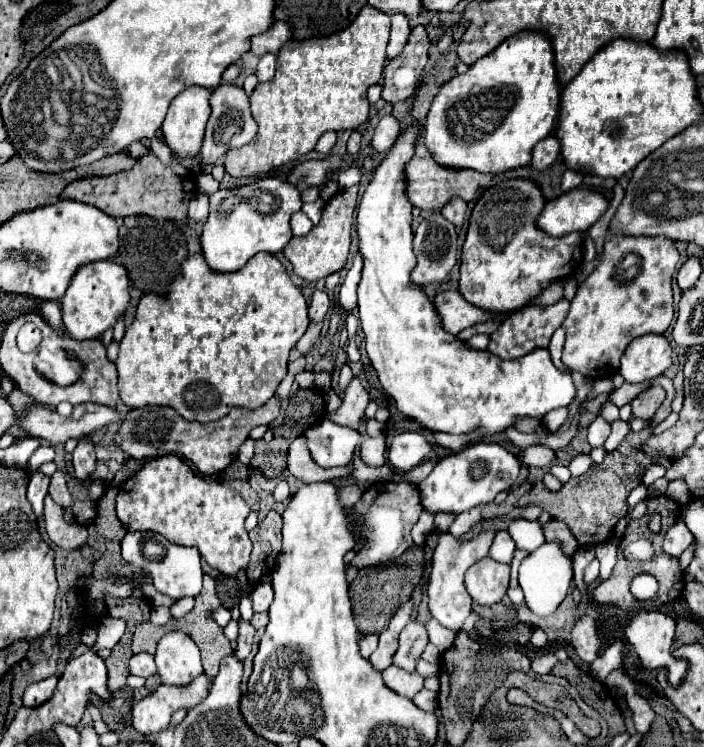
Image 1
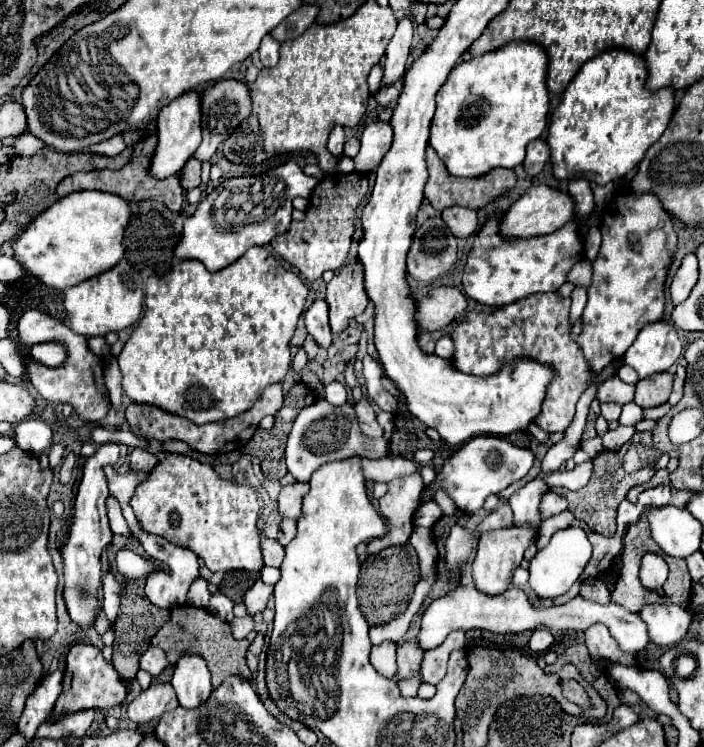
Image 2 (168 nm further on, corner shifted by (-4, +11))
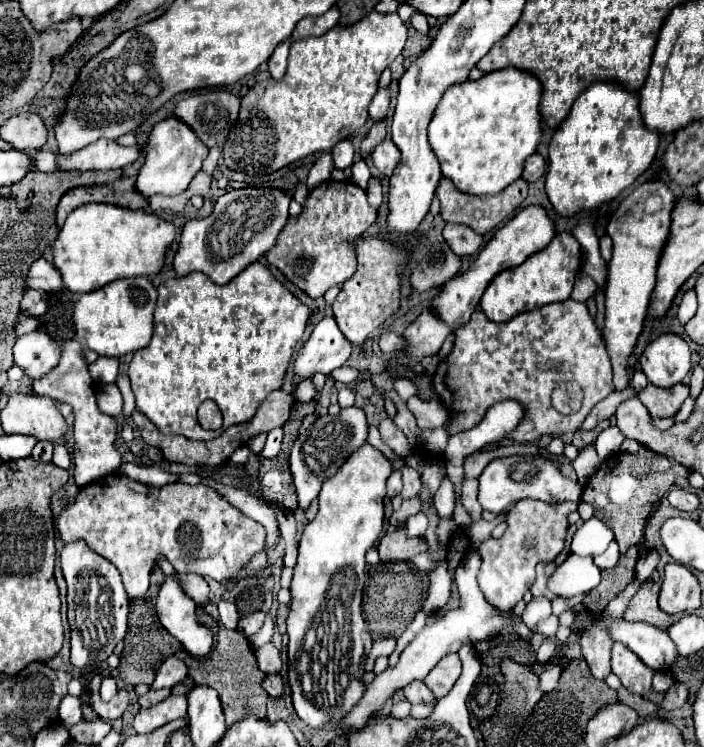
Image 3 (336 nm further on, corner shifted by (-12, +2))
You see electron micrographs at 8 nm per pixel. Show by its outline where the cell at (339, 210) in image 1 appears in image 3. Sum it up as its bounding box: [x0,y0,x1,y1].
[266,180,376,298]

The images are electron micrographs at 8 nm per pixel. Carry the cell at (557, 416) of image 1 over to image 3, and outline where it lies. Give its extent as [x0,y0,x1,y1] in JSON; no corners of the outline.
[432,298,614,442]

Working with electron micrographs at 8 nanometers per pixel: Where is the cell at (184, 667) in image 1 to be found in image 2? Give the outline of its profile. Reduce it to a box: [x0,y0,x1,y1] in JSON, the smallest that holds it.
[170,651,212,709]

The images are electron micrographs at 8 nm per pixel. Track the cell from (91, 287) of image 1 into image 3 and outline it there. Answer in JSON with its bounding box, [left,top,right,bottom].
[74,276,156,358]

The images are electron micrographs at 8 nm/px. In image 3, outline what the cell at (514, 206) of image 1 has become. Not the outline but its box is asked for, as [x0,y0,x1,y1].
[480,234,580,322]

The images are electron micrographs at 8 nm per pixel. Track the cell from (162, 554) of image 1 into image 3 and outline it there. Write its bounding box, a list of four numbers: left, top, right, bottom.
[156,576,214,658]

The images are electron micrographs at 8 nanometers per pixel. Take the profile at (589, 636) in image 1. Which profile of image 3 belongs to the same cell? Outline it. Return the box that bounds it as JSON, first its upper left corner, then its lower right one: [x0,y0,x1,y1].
[612,642,654,696]

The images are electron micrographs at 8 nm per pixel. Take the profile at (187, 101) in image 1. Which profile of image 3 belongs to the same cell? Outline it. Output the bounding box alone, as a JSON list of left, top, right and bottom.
[136,118,208,198]

